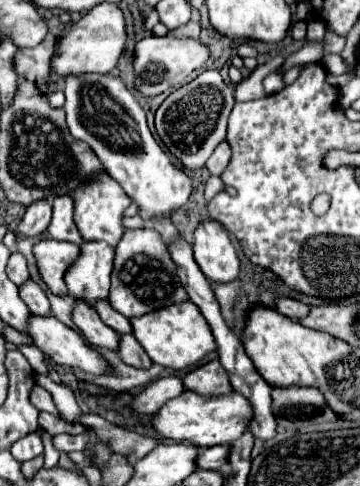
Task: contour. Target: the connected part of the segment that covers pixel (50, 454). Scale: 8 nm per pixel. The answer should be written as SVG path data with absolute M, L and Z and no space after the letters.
M41 430L41 438L43 438L43 444L45 444L45 452L43 452L43 456L45 456L45 468L53 468L55 464L57 464L57 460L59 460L59 452L53 448L53 444L51 444L51 436L49 434L45 434L43 430Z

